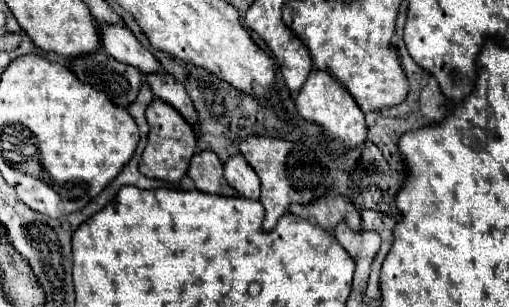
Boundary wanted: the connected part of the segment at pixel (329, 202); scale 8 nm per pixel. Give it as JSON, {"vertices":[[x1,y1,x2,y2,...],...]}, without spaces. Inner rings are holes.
{"vertices":[[345,196,321,198,313,204,307,204,307,206,291,204,289,212,293,212,295,216,299,216,299,218,311,222,311,224,317,224,317,226,321,226,323,230,329,230,329,232,333,232,339,222,347,222,353,232,359,232,361,224,363,224,359,210]]}

